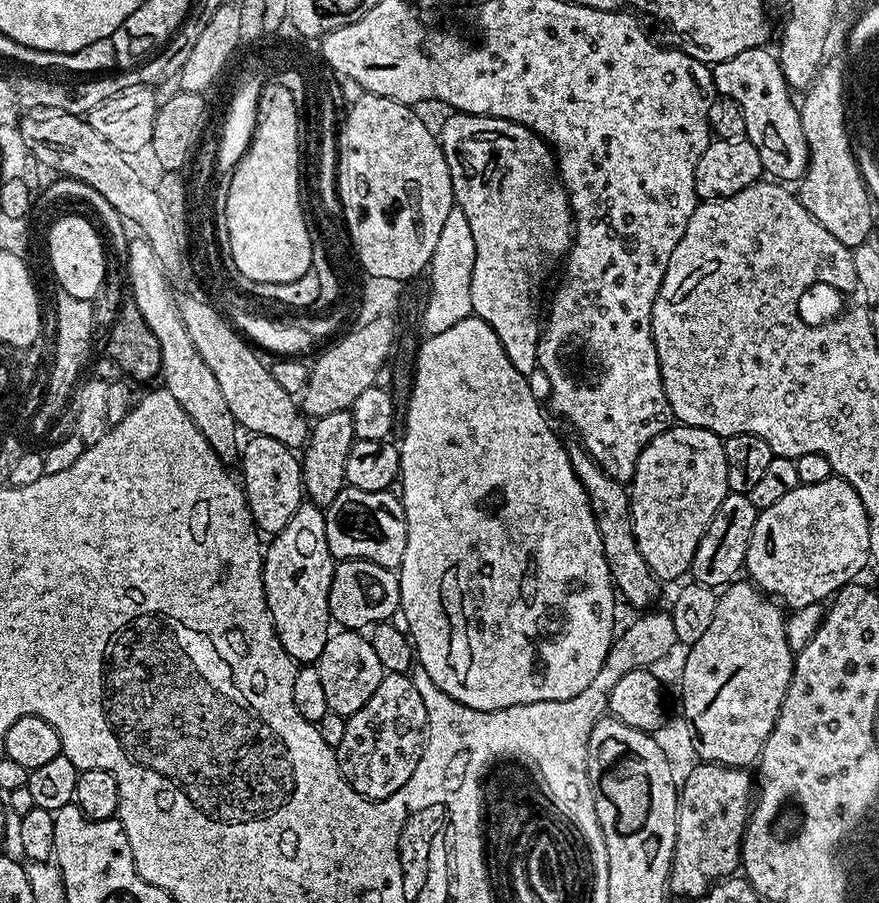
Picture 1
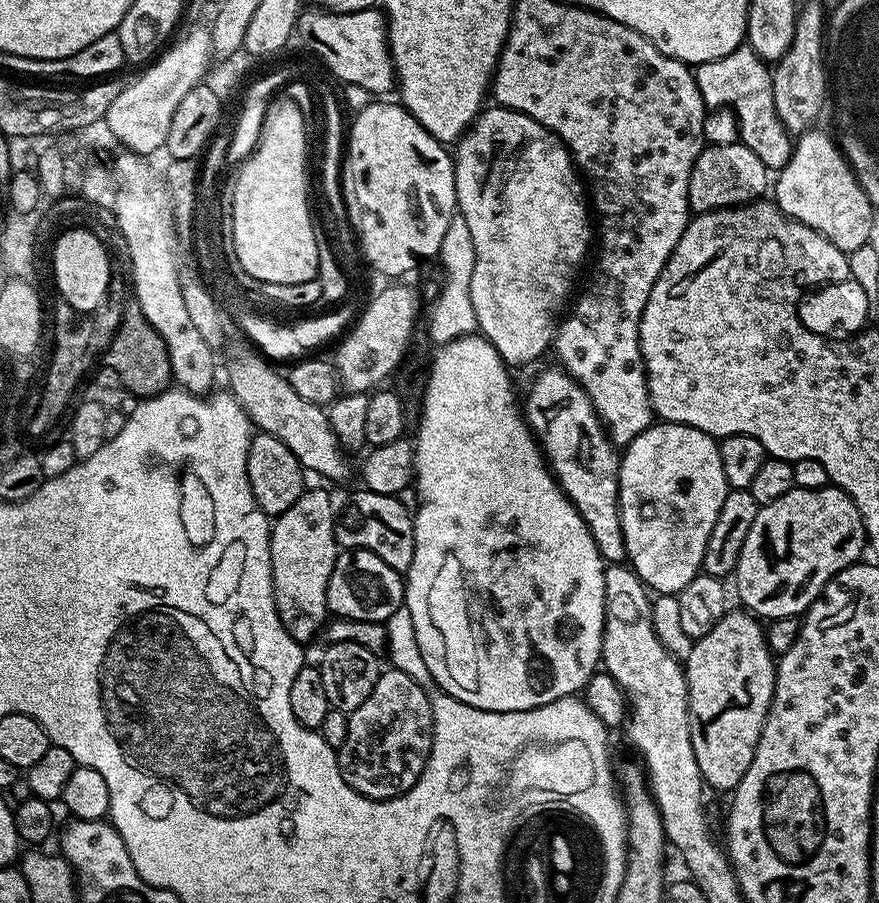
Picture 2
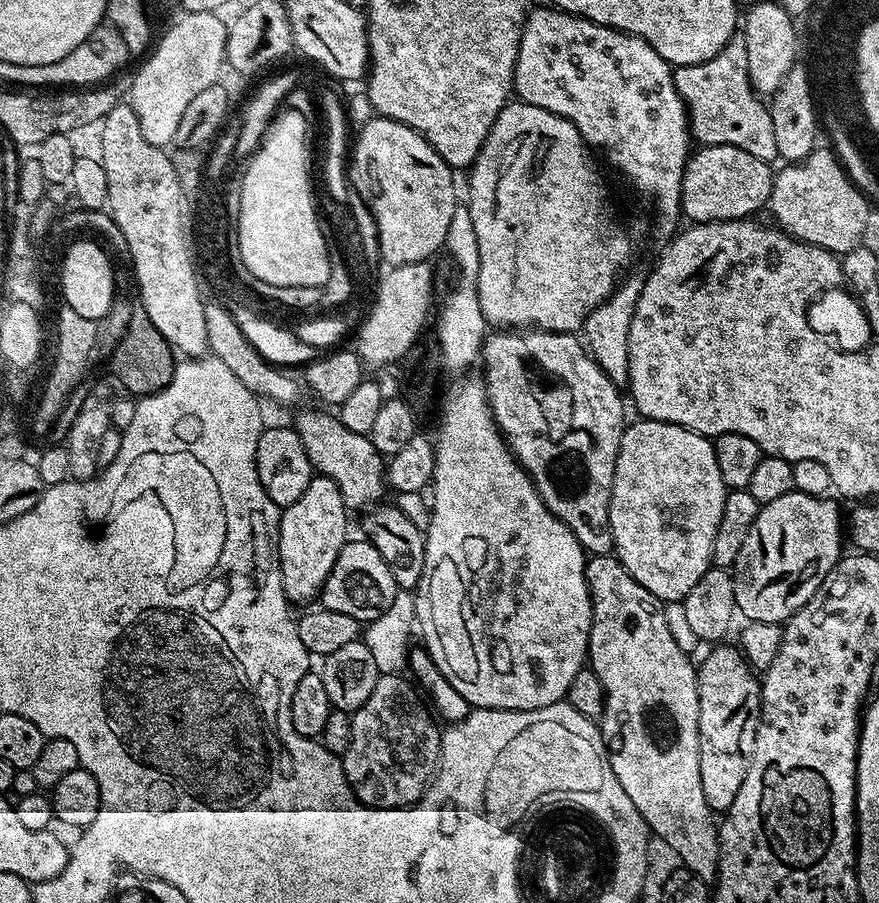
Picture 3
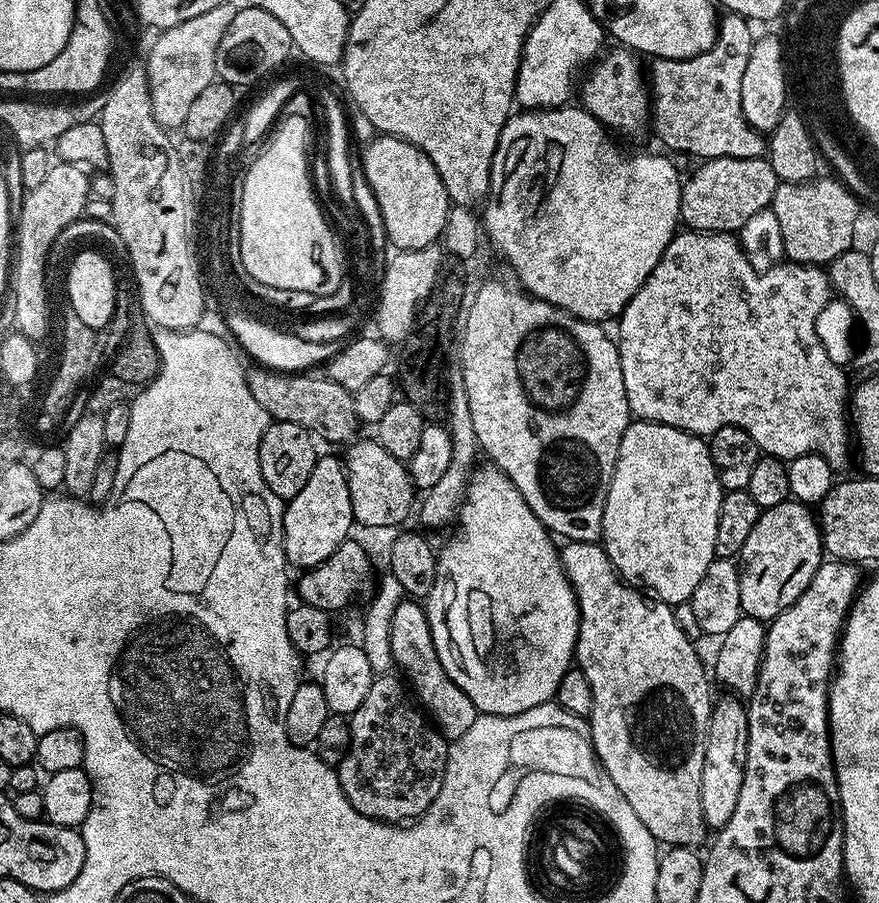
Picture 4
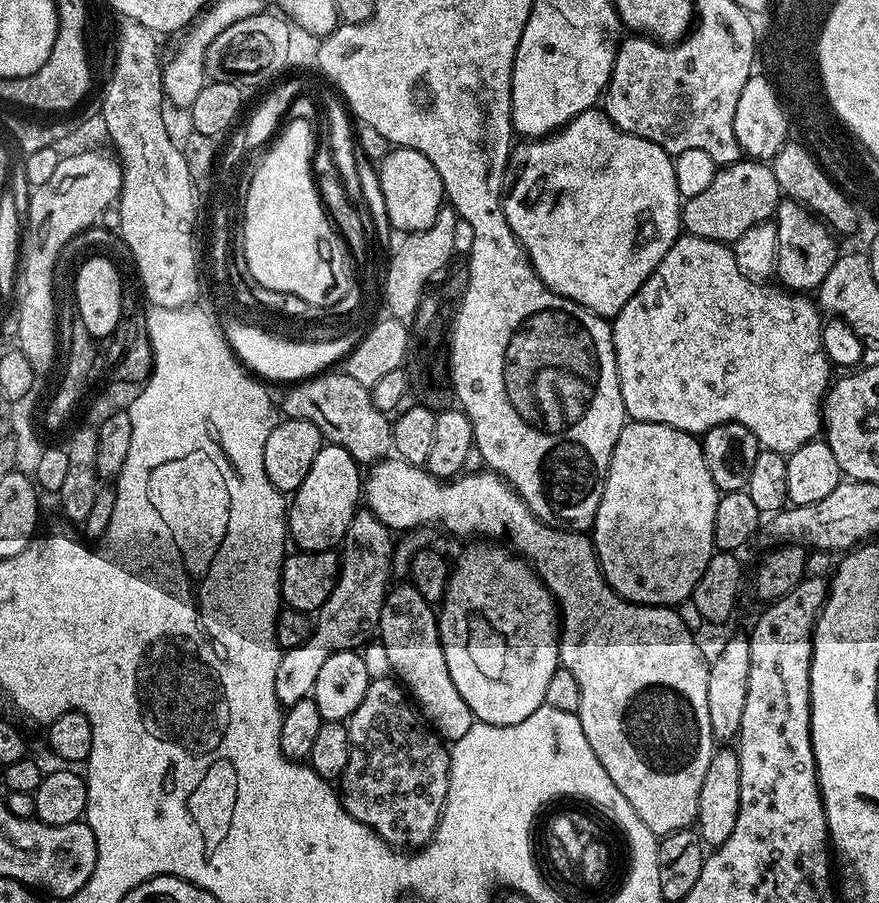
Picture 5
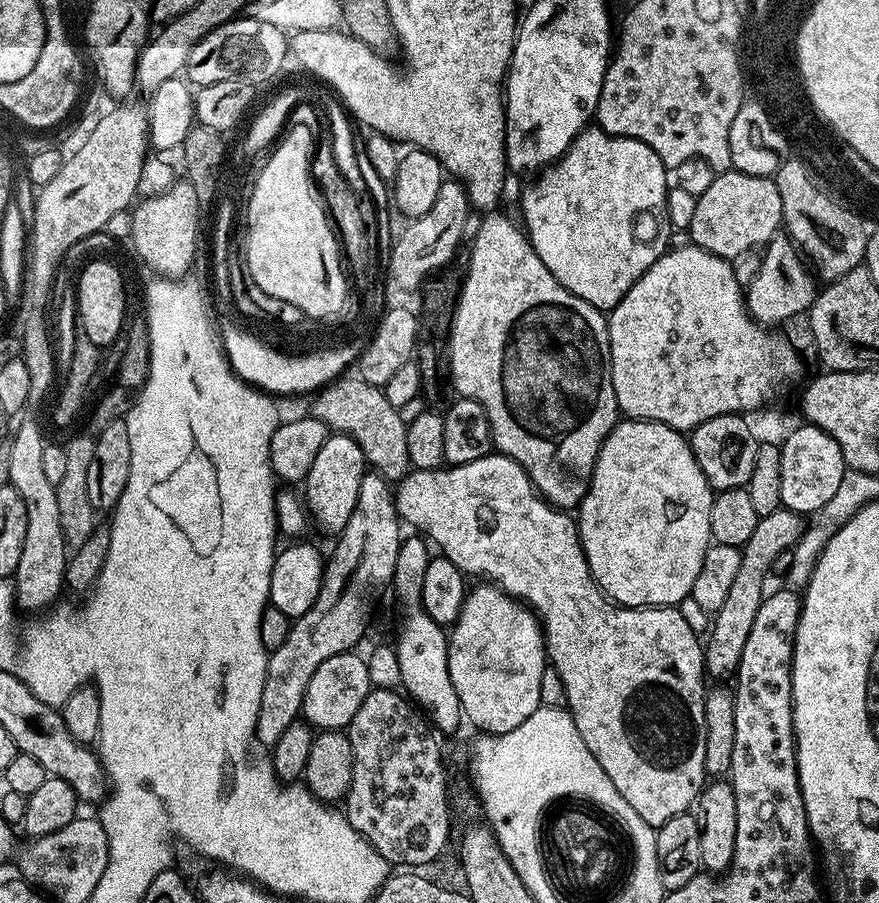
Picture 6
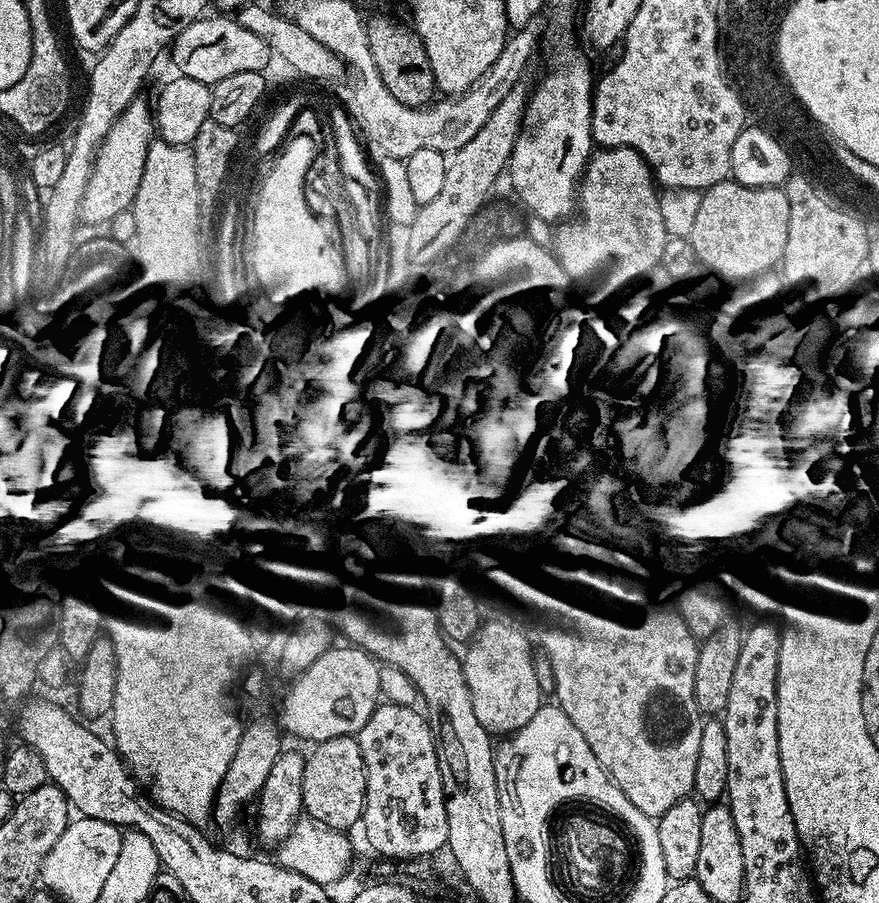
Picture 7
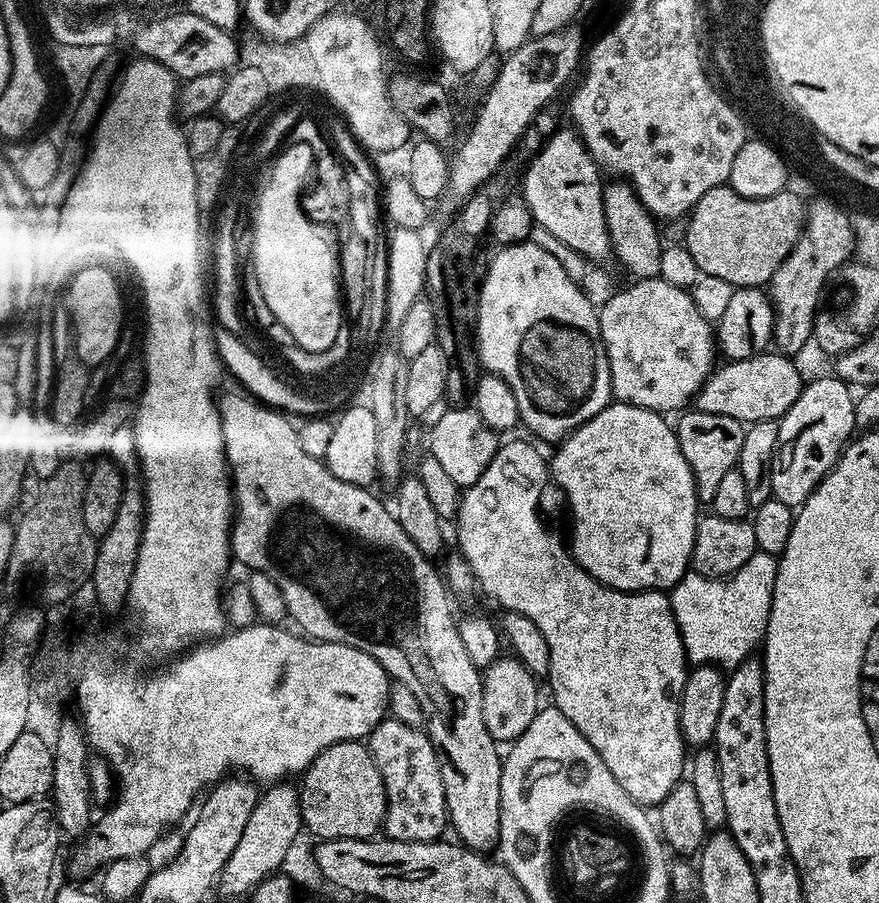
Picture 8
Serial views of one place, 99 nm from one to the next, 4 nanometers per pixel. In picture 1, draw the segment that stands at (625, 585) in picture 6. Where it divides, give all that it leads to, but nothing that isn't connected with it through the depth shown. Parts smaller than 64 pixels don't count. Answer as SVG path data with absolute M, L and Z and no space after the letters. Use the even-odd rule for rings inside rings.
M688 424L670 426L645 446L630 481L632 529L638 550L642 550L657 581L676 580L691 569L694 550L698 550L698 542L702 542L702 534L706 534L714 510L722 506L728 494L724 440L710 430L691 428Z

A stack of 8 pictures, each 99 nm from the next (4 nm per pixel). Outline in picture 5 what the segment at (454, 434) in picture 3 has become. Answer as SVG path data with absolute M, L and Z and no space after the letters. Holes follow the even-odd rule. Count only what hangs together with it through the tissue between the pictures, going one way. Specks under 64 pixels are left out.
M476 542L473 548L468 548L460 556L460 561L455 561L454 567L451 569L448 577L448 585L444 591L444 599L440 601L438 605L438 619L440 621L440 641L442 642L442 650L446 654L446 666L450 666L450 678L454 678L454 686L458 686L458 694L462 694L462 698L466 698L466 706L470 706L473 717L481 724L493 724L494 726L510 726L511 724L517 724L522 722L522 718L530 718L530 714L534 714L534 710L545 707L544 699L546 698L546 686L550 683L550 678L554 675L554 670L561 667L560 662L560 629L562 627L560 623L560 613L558 611L558 605L556 599L550 594L548 587L540 581L540 577L532 571L531 567L517 553L509 550L507 547L499 548L499 543L496 542Z

